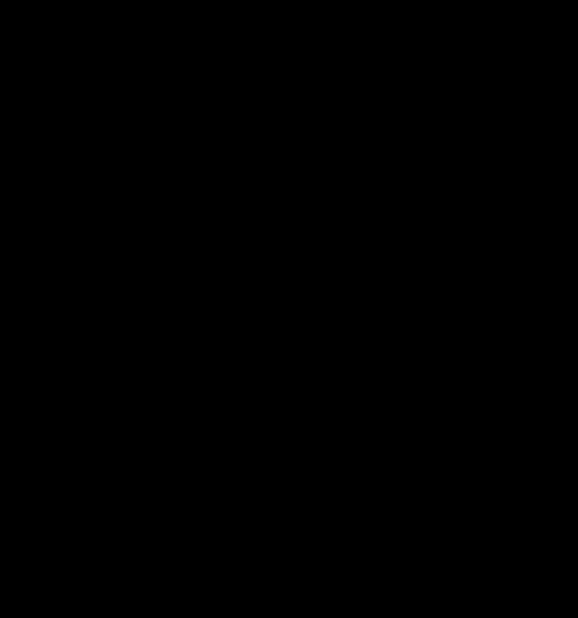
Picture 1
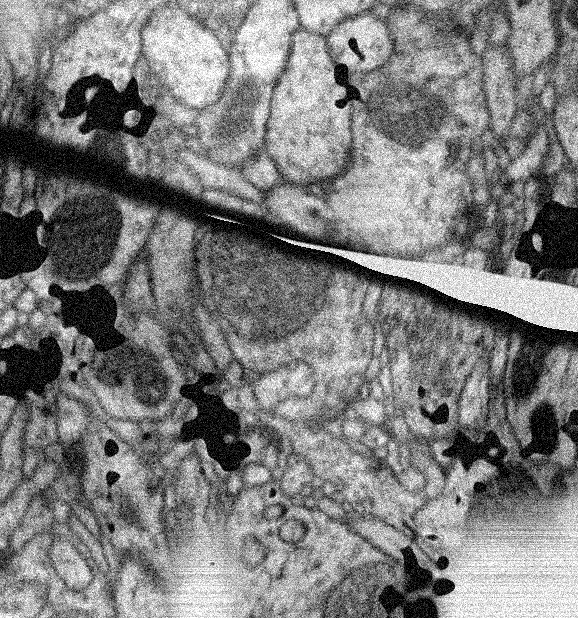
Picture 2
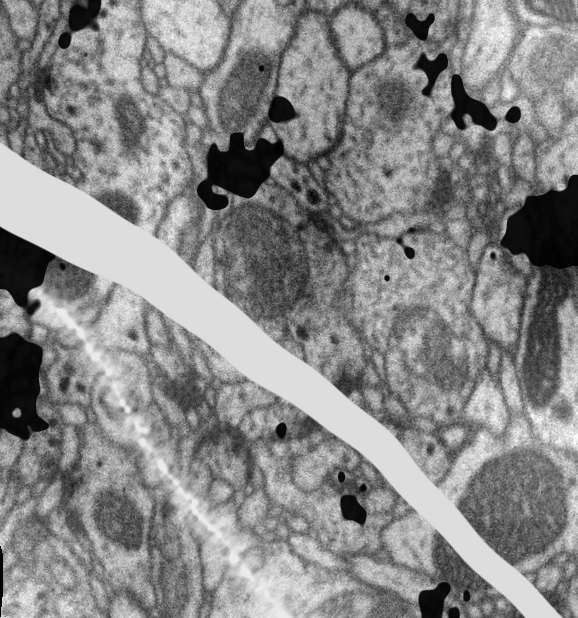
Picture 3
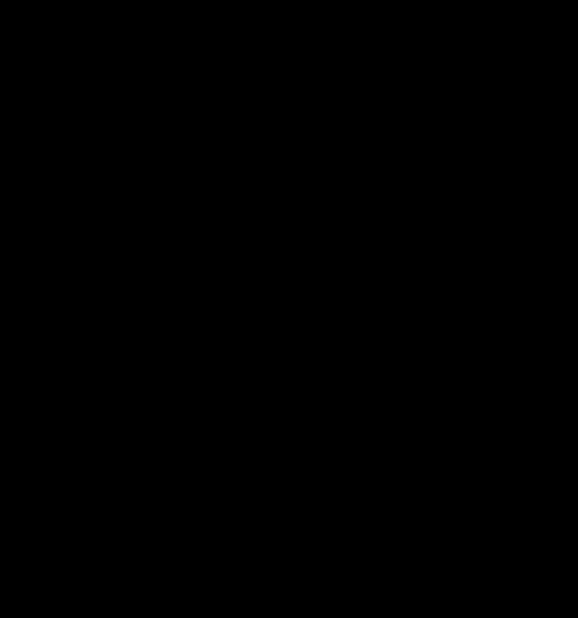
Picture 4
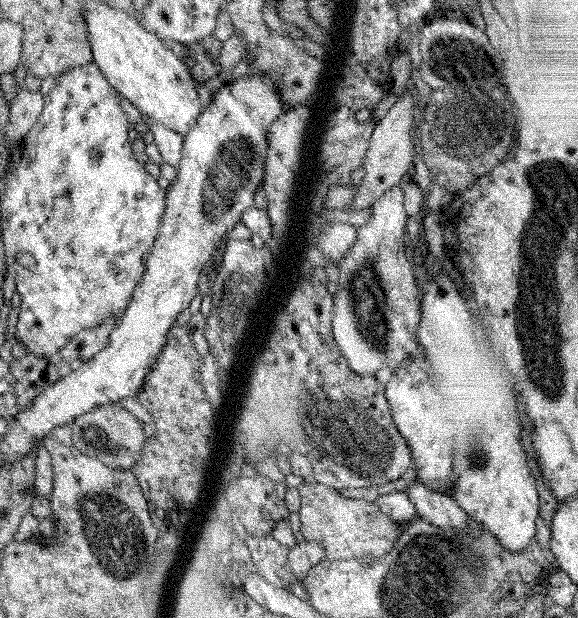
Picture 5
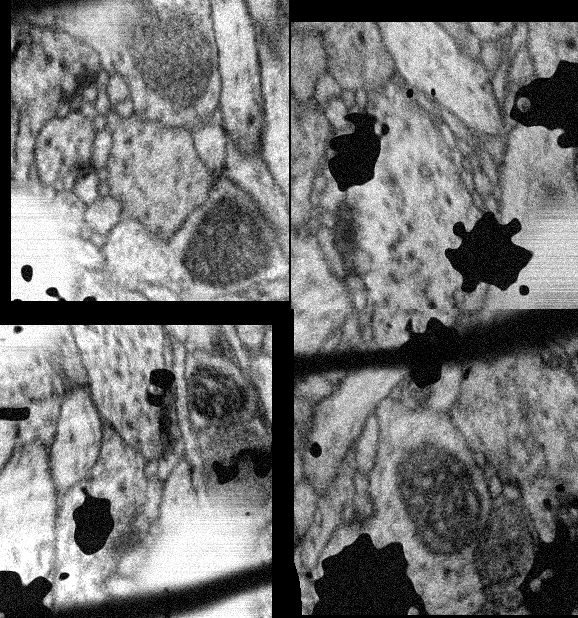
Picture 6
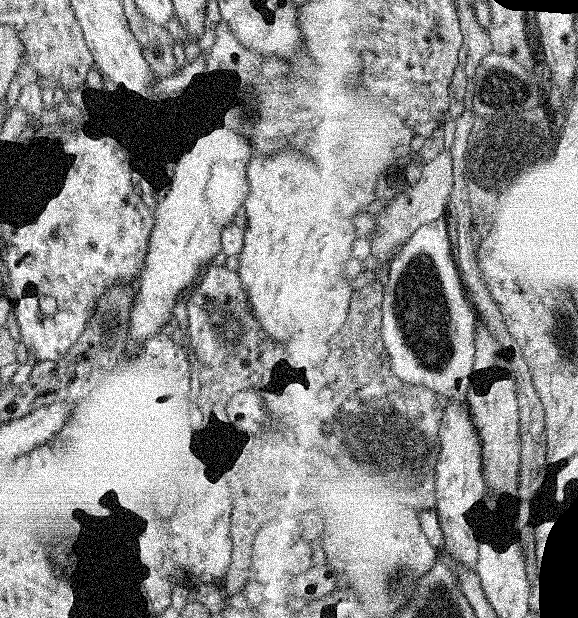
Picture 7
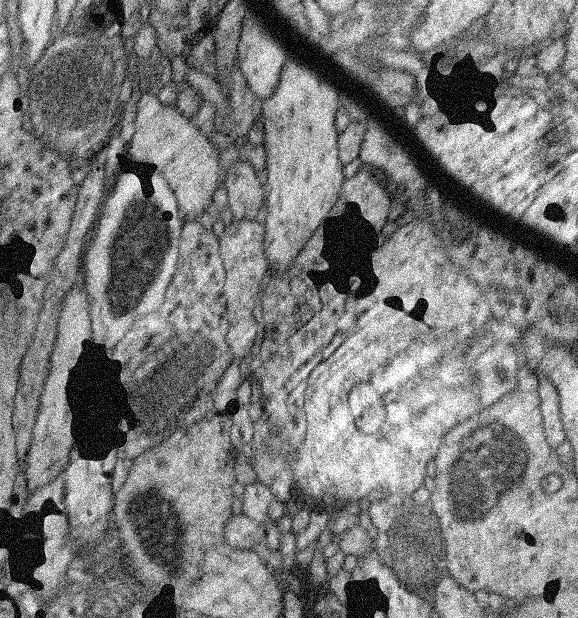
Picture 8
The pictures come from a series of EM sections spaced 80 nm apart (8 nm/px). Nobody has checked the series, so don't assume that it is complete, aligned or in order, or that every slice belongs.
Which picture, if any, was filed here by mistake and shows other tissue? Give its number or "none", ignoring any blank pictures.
none

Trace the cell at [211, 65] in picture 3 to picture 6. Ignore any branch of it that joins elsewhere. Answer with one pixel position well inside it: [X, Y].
[423, 50]

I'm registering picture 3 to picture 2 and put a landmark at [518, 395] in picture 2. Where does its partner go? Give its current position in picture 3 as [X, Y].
[537, 383]

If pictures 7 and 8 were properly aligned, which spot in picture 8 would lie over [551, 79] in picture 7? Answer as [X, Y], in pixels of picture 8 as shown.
[47, 6]

